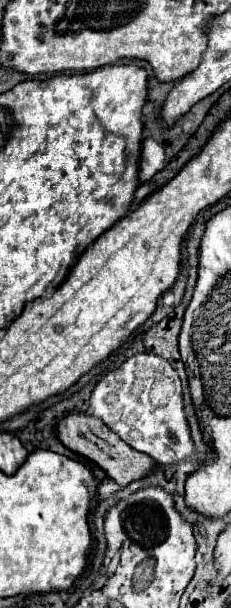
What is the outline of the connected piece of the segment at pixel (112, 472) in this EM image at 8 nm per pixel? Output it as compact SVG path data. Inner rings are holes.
M70 412L66 414L58 426L56 426L56 436L58 440L72 452L92 460L94 464L98 464L110 478L114 478L120 486L128 486L132 480L140 480L144 478L146 474L150 474L154 470L154 460L148 458L146 454L140 454L138 450L132 450L126 442L122 440L114 440L114 442L108 442L108 440L102 440L98 438L92 430L90 430L90 424L88 424L88 416L84 418L80 412Z

